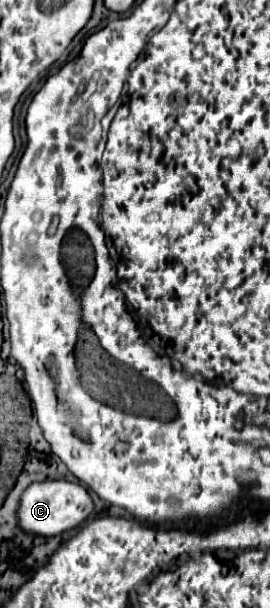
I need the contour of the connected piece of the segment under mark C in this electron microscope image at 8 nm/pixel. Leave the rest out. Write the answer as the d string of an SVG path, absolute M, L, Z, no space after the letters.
M42 481L42 483L32 483L22 493L16 517L18 517L18 527L24 533L54 537L58 533L78 527L92 513L92 509L94 509L92 499L82 485L70 481Z

